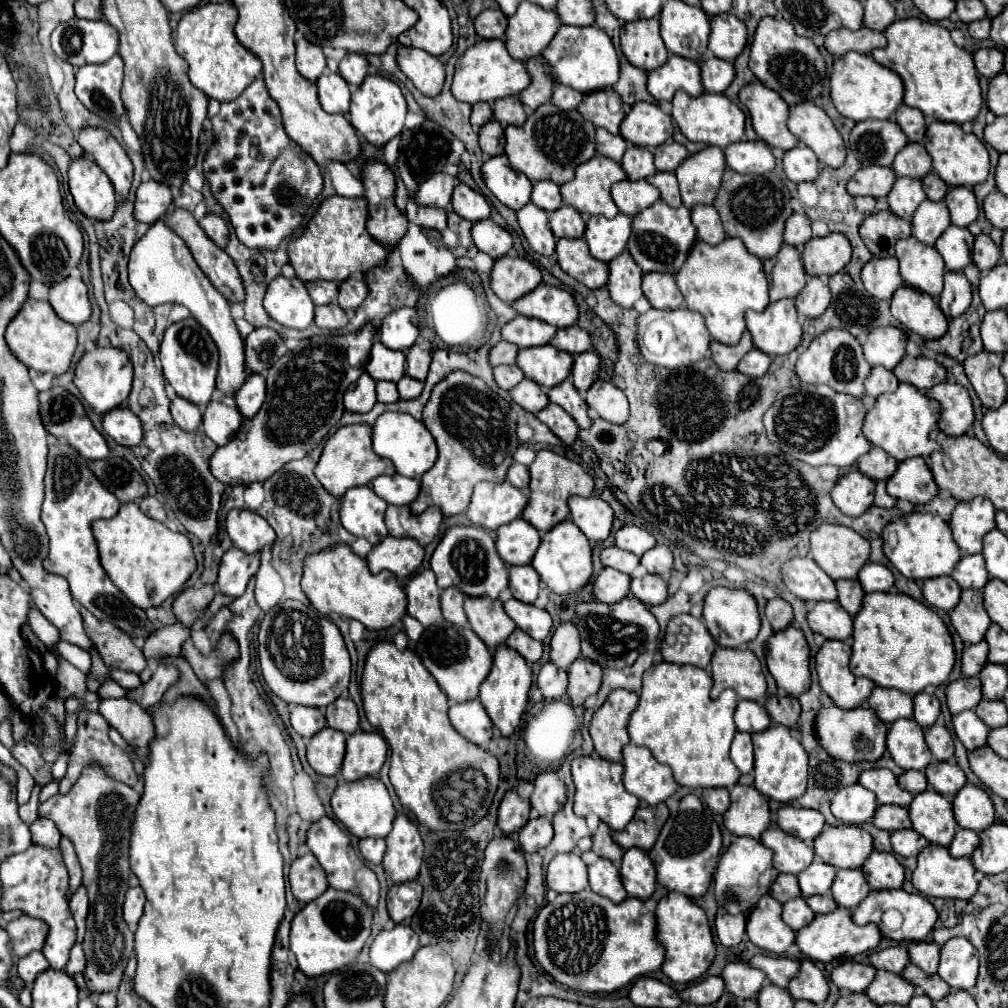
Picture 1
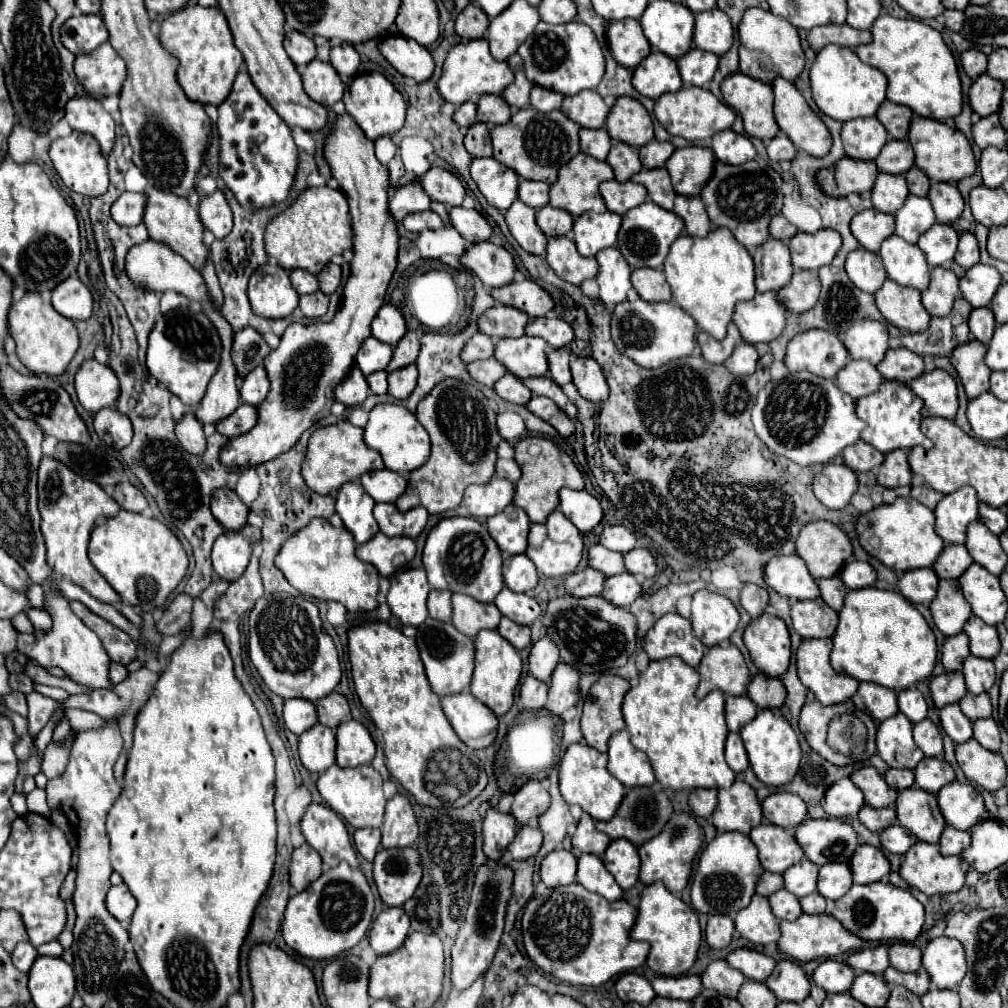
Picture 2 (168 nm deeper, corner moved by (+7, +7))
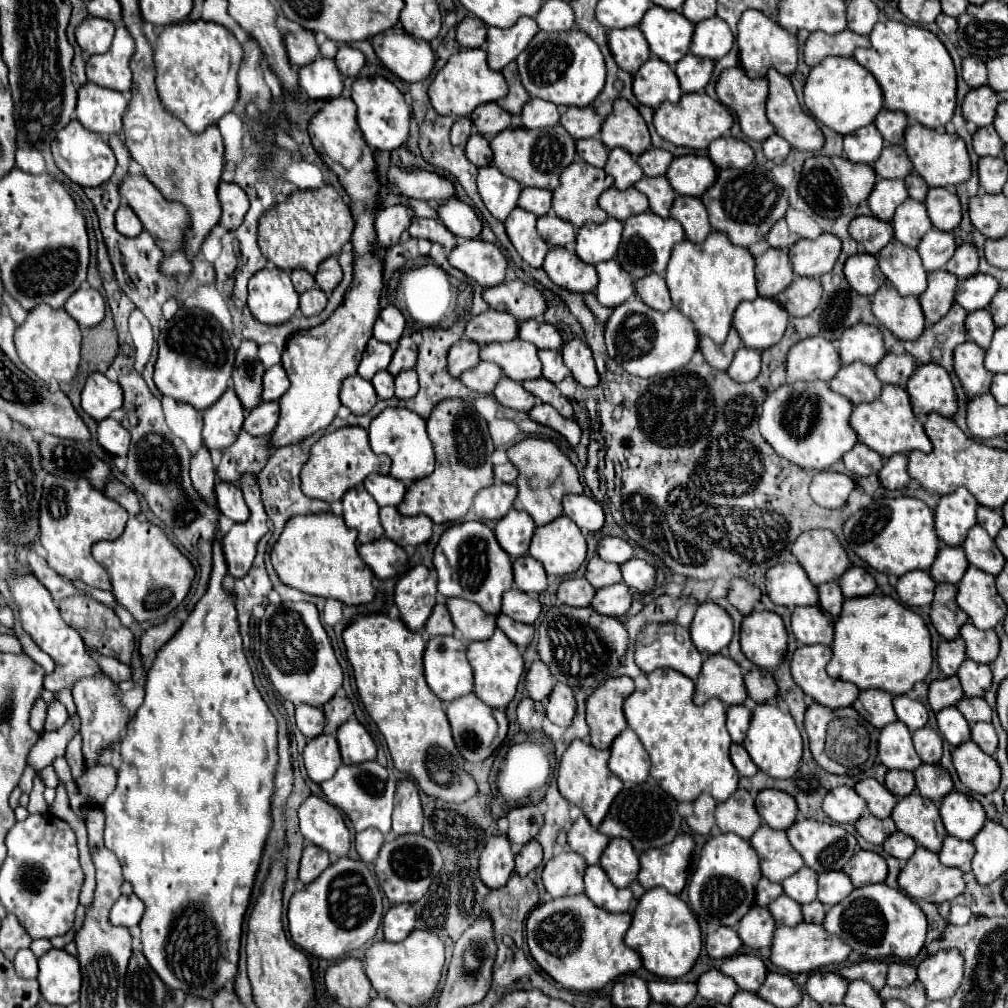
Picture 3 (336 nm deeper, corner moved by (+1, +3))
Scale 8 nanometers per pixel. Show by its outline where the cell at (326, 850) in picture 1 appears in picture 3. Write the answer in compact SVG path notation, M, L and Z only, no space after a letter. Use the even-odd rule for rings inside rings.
M309 796L299 808L301 834L315 846L343 858L351 848L351 834L341 812L317 796Z

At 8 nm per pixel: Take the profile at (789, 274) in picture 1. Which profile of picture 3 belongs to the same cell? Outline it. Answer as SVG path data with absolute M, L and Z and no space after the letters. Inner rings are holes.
M769 248L757 258L757 290L759 296L775 298L793 282L791 262L785 250Z

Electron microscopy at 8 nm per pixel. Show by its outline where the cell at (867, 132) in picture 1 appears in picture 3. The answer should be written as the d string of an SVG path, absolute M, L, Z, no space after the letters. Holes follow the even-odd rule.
M869 124L869 126L859 128L855 134L847 134L845 142L843 142L843 146L845 146L843 150L851 162L873 164L879 158L883 144L885 144L885 140L879 134L877 126Z

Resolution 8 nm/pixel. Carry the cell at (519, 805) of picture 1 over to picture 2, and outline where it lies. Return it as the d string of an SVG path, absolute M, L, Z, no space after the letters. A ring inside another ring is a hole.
M489 810L483 822L483 852L491 862L501 862L503 852L515 840L515 822L511 814Z

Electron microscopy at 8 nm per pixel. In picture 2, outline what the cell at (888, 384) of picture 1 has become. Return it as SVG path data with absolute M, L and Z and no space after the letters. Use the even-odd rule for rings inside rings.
M851 360L843 370L835 376L835 386L849 394L853 400L859 400L861 396L869 396L879 390L883 378L877 372L877 368L871 362L865 360Z

